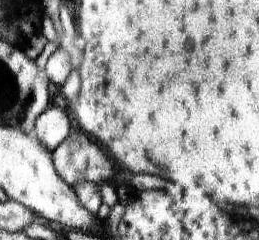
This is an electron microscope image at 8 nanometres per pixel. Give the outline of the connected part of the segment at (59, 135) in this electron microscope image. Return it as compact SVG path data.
M49 106L35 122L37 139L51 153L72 131L68 115L60 108Z

